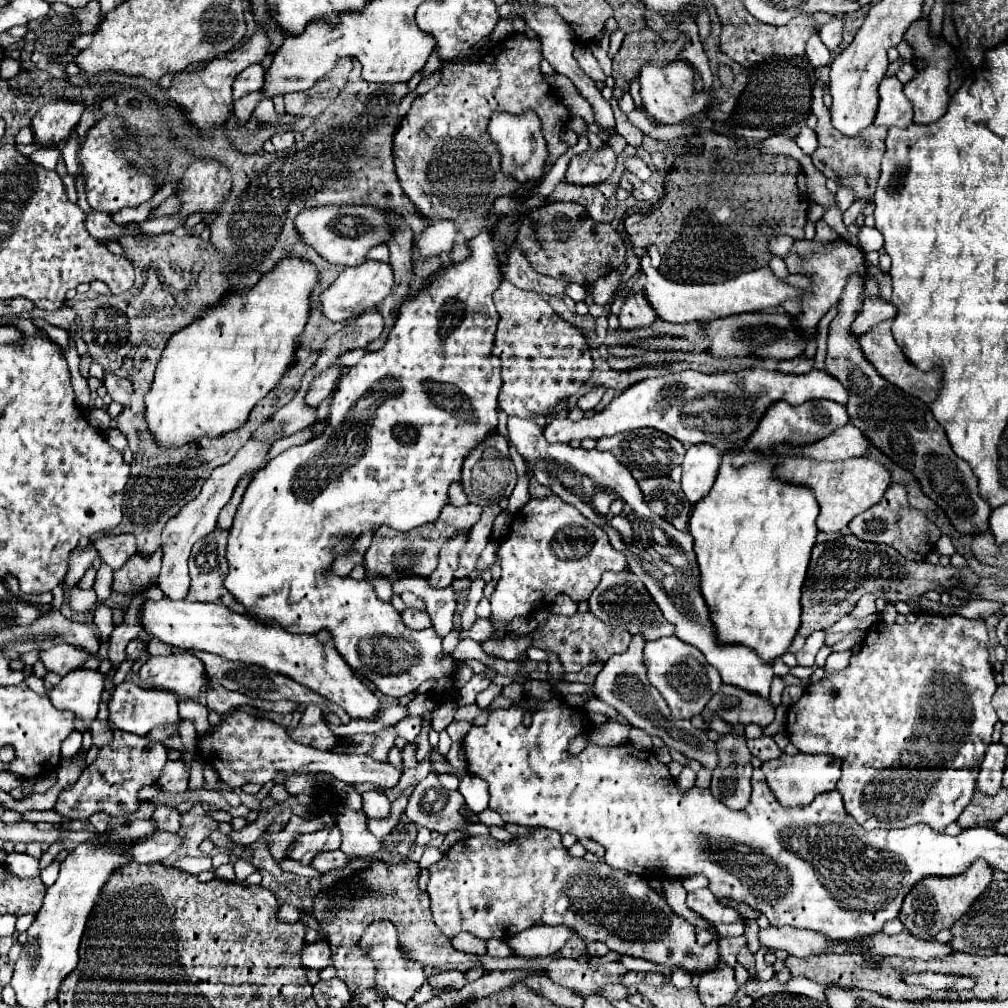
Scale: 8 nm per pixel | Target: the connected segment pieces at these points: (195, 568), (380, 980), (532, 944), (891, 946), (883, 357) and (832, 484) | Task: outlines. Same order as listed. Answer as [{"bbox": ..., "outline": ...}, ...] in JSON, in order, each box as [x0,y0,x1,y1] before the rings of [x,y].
[{"bbox":[185,530,233,604],"outline":[[[215,530],[193,546],[189,558],[191,588],[185,600],[213,604],[233,602],[233,596],[223,588],[223,578],[227,574],[227,536],[229,532]]]},{"bbox":[361,922,425,1004],"outline":[[[375,922],[371,926],[367,926],[363,938],[361,938],[361,948],[373,958],[373,962],[377,964],[377,986],[387,992],[391,998],[395,998],[397,1002],[407,1004],[409,1000],[413,1000],[415,992],[423,986],[425,982],[425,970],[421,968],[421,964],[405,960],[403,952],[397,946],[397,932],[395,926],[391,922]]]},{"bbox":[507,924,573,958],"outline":[[[537,924],[527,928],[525,932],[507,940],[513,954],[521,958],[539,958],[539,956],[553,956],[557,954],[565,942],[573,936],[573,930],[565,926],[543,926]]]},{"bbox":[863,930,953,960],"outline":[[[903,930],[897,936],[887,936],[883,932],[871,936],[871,938],[863,938],[863,944],[867,948],[865,956],[883,956],[883,958],[917,958],[917,960],[931,960],[931,958],[947,958],[953,948],[949,944],[931,940],[919,940],[915,936],[911,936],[907,930]]]},{"bbox":[859,320,941,402],"outline":[[[883,320],[879,324],[875,324],[869,332],[865,332],[863,336],[859,336],[859,346],[863,356],[875,366],[875,370],[879,372],[879,376],[883,376],[885,380],[889,380],[891,384],[895,384],[897,388],[901,388],[903,392],[923,400],[923,402],[933,402],[937,396],[937,390],[941,386],[941,370],[933,368],[931,372],[921,372],[917,370],[901,352],[901,348],[897,346],[897,342],[893,340],[891,334],[891,322],[893,320]]]},{"bbox":[773,458,891,532],"outline":[[[785,458],[779,460],[773,468],[773,476],[781,482],[807,486],[813,490],[821,514],[817,518],[817,530],[821,532],[839,532],[843,530],[857,514],[865,512],[873,504],[877,504],[885,490],[891,484],[891,474],[885,466],[871,458],[849,458],[845,462],[815,462],[811,458]]]}]

